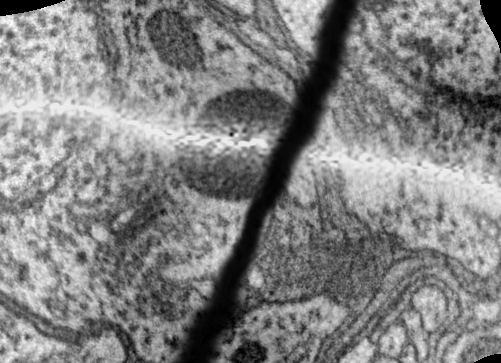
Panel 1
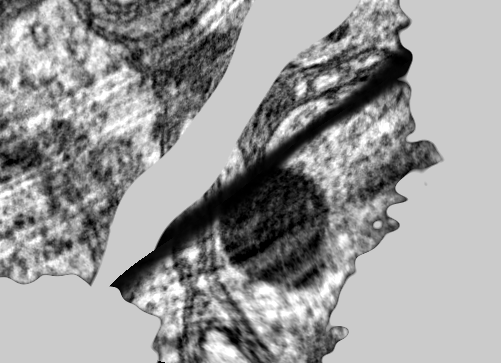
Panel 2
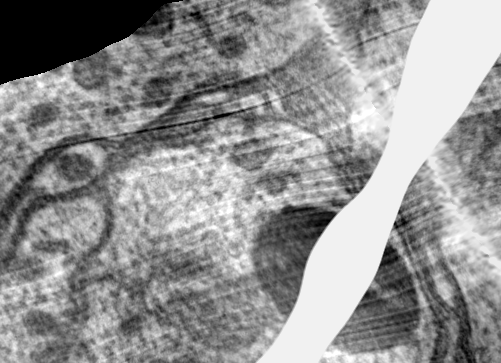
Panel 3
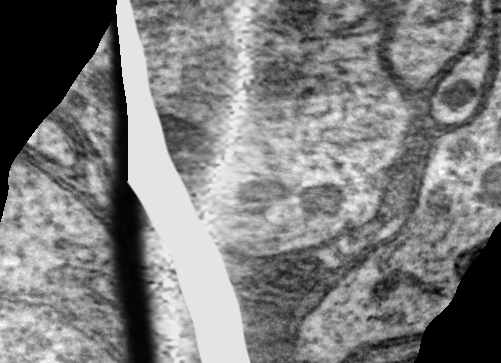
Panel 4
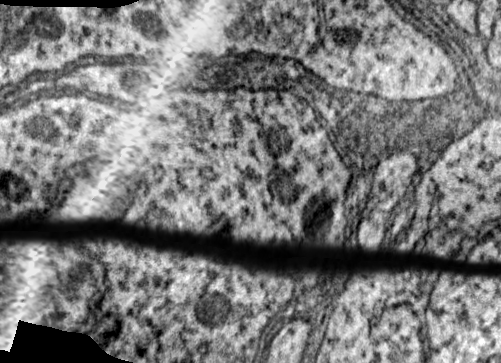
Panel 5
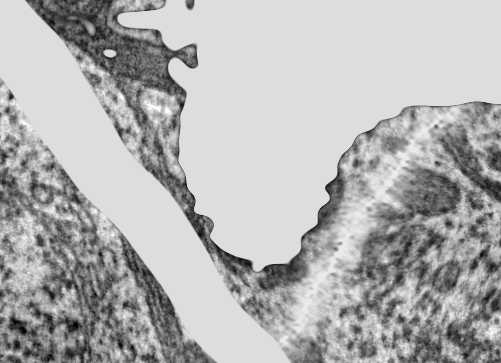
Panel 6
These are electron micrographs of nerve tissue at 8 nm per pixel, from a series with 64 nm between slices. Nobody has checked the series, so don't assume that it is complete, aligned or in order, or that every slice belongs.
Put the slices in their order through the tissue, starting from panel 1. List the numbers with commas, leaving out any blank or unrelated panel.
1, 2, 3, 4, 5, 6

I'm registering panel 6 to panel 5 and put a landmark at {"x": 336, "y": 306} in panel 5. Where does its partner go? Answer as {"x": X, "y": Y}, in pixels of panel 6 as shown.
{"x": 160, "y": 354}

